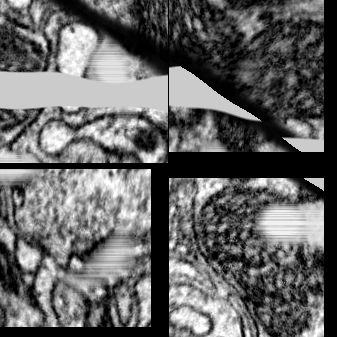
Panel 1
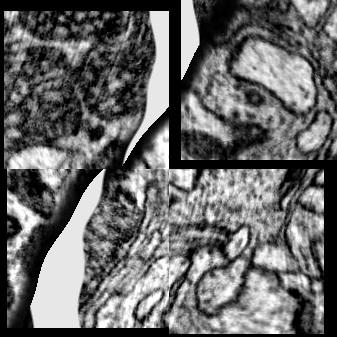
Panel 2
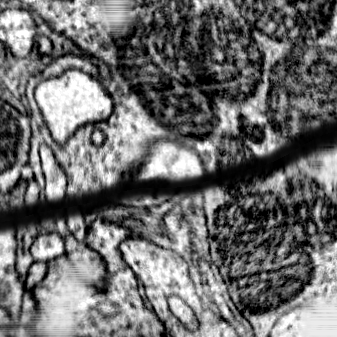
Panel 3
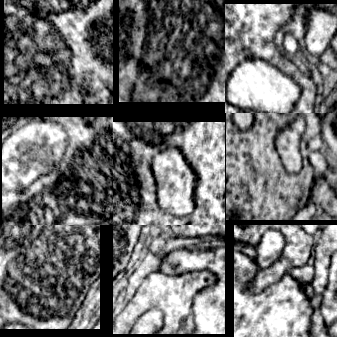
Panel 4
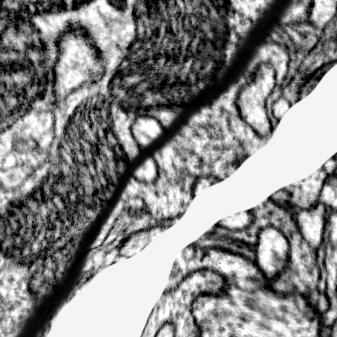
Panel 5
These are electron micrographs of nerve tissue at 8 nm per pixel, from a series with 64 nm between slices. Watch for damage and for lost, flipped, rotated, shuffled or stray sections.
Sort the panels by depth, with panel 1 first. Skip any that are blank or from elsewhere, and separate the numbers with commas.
1, 2, 3, 4, 5

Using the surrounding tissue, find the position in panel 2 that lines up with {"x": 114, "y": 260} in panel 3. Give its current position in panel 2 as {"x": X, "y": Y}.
{"x": 197, "y": 273}

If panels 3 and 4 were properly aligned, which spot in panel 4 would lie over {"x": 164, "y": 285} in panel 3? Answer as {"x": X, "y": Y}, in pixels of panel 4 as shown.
{"x": 165, "y": 302}

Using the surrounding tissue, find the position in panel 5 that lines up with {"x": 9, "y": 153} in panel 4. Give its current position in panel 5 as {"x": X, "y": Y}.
{"x": 6, "y": 150}

